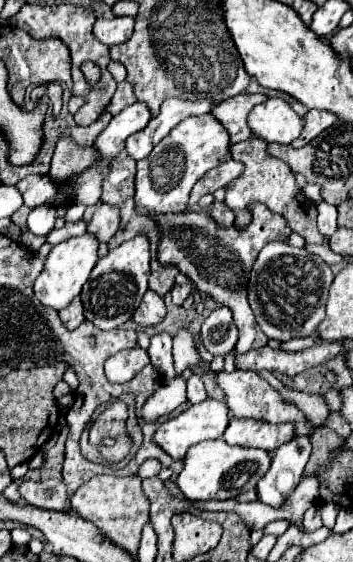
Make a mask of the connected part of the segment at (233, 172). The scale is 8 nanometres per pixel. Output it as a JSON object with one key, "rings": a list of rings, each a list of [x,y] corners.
{"rings":[[[227,160],[223,162],[221,166],[217,166],[215,170],[209,170],[191,190],[191,200],[189,200],[189,206],[195,206],[197,200],[207,194],[207,192],[215,192],[219,190],[221,186],[227,186],[231,180],[239,178],[239,174],[243,174],[243,164],[237,162],[237,160]]]}

